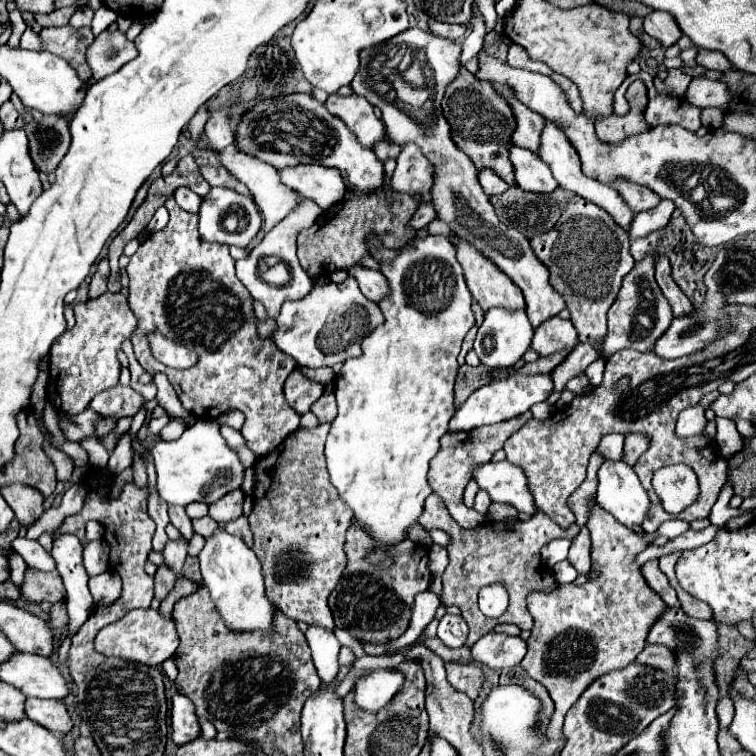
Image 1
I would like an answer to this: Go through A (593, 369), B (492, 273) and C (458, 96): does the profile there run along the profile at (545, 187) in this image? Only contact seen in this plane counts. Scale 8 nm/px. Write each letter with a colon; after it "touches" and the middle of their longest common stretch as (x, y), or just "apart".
A: apart
B: apart
C: touches (512, 165)

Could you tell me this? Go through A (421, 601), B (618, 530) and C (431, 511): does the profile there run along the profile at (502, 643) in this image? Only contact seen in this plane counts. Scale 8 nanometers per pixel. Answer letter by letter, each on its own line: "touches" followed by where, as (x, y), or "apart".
A: apart
B: touches (526, 651)
C: touches (481, 637)

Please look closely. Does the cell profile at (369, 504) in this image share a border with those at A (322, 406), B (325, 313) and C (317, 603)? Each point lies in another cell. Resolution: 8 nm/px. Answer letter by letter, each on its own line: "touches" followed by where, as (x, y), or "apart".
A: touches (336, 407)
B: touches (366, 334)
C: touches (329, 477)

